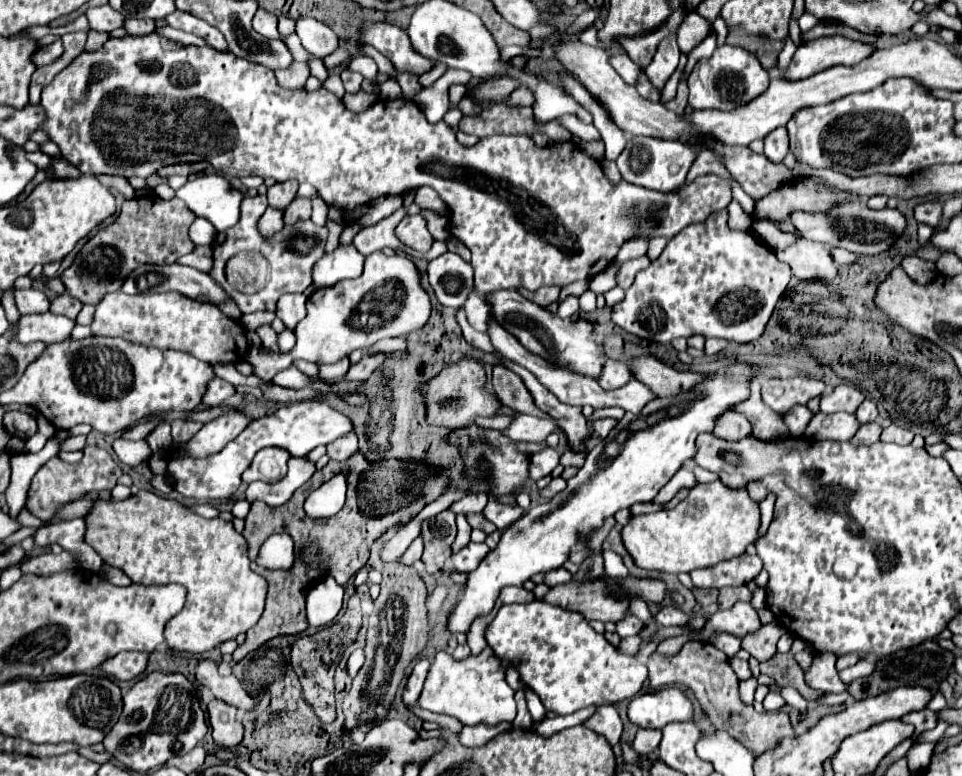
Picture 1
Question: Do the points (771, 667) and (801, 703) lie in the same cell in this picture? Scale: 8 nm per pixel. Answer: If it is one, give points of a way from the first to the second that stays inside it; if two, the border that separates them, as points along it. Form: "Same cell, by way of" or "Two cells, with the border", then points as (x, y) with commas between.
Two cells, with the border (781, 687), (795, 687), (802, 694), (802, 697), (804, 697), (804, 699), (809, 700)

